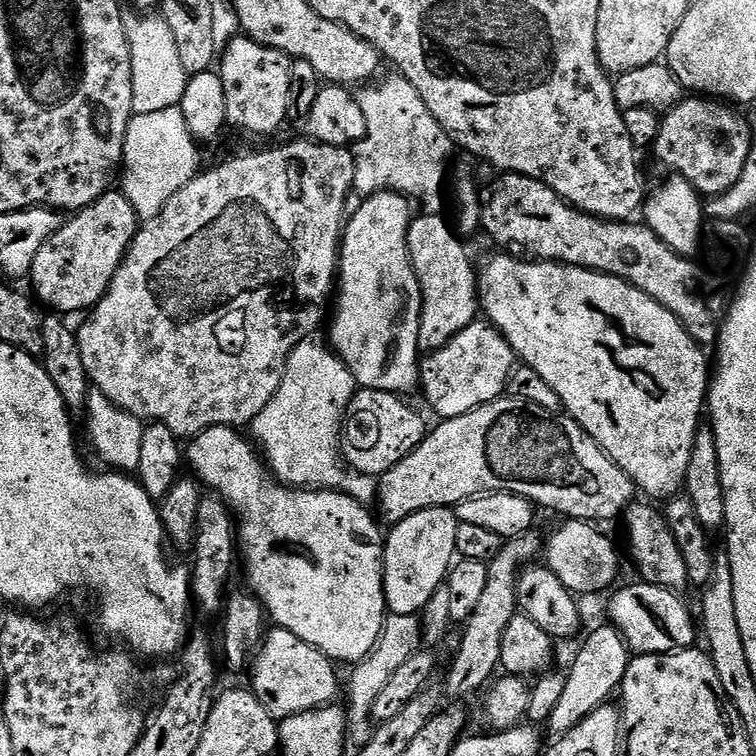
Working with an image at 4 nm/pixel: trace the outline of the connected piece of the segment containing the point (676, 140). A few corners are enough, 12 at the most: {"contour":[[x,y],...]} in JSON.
{"contour":[[692,94],[663,113],[656,160],[701,197],[740,180],[754,143],[735,107]]}

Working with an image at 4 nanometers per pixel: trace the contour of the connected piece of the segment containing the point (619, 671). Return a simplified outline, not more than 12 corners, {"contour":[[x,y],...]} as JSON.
{"contour":[[596,628],[567,669],[550,726],[569,732],[611,701],[630,652]]}

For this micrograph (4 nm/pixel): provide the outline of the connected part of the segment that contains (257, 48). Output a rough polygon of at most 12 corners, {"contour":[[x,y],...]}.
{"contour":[[243,34],[218,56],[228,124],[286,124],[292,60]]}

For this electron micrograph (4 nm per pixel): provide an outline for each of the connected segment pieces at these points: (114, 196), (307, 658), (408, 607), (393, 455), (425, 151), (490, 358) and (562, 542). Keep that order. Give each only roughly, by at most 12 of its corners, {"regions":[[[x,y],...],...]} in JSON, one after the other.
{"regions":[[[109,190],[38,250],[35,299],[87,313],[138,231]],[[279,626],[250,690],[277,722],[333,703],[337,665]],[[423,508],[384,541],[384,602],[415,616],[447,581],[456,513]],[[360,388],[340,426],[352,471],[379,478],[430,424],[397,393]],[[404,76],[356,94],[361,197],[436,214],[452,139]],[[477,318],[421,359],[441,421],[505,395],[517,360]],[[595,523],[546,536],[546,567],[573,594],[617,583],[620,556]]]}

